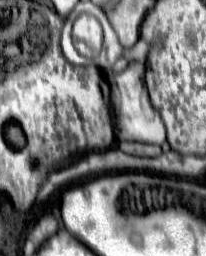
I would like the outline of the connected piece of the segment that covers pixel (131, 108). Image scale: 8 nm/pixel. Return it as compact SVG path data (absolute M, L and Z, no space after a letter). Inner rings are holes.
M130 62L124 72L120 72L114 80L116 84L116 94L112 96L112 106L114 106L114 130L118 140L136 140L136 142L154 142L154 144L164 144L166 142L166 132L160 114L156 108L150 104L146 82L144 82L144 64L142 62Z

